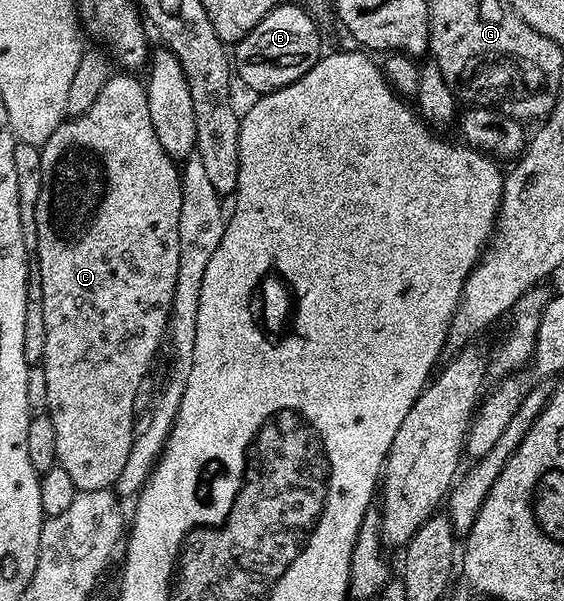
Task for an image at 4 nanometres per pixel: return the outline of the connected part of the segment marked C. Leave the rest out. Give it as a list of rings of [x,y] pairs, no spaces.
[[[119,71],[119,74],[108,76],[105,87],[101,87],[101,95],[93,99],[93,107],[85,111],[80,117],[67,117],[63,120],[53,135],[41,148],[41,195],[37,195],[37,247],[33,254],[34,260],[41,267],[41,303],[45,303],[45,355],[41,362],[45,371],[45,384],[49,390],[49,403],[46,414],[53,419],[53,428],[57,430],[57,464],[69,474],[69,479],[73,479],[78,492],[101,491],[111,489],[117,483],[118,476],[128,462],[130,449],[134,447],[137,426],[135,427],[135,404],[139,401],[139,392],[143,389],[143,380],[151,373],[151,364],[155,361],[155,356],[159,353],[159,348],[164,348],[165,338],[168,336],[168,321],[171,318],[171,308],[173,307],[174,288],[177,284],[177,271],[180,262],[181,248],[180,236],[178,234],[178,223],[181,214],[182,199],[182,179],[180,177],[180,166],[176,164],[172,157],[161,147],[161,142],[157,139],[157,131],[153,131],[153,123],[149,119],[149,107],[147,106],[147,86],[138,76],[127,71]]]

